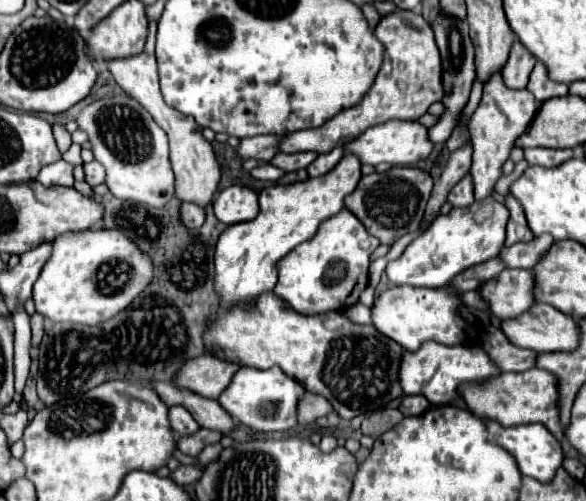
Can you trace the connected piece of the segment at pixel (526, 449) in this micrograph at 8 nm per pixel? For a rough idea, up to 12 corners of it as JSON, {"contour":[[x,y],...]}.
{"contour":[[538,423],[502,427],[488,439],[514,455],[522,475],[554,479],[564,451]]}

